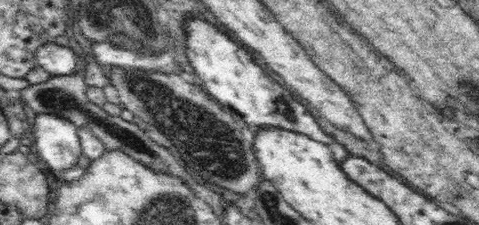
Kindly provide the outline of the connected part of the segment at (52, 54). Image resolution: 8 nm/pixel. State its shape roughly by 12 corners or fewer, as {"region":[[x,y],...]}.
{"region":[[41,45],[35,61],[51,77],[71,75],[77,47]]}

